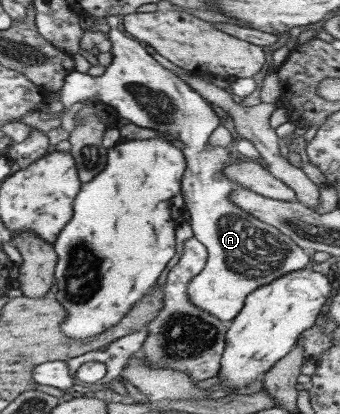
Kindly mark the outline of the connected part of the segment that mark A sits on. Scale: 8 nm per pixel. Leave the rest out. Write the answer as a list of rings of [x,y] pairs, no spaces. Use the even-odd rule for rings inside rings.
[[[107,16],[105,24],[109,26],[107,35],[111,42],[112,59],[104,72],[90,79],[66,79],[61,88],[50,92],[51,98],[63,104],[73,104],[95,97],[106,109],[113,110],[129,123],[165,131],[185,144],[181,149],[186,164],[180,182],[182,199],[190,216],[193,238],[206,248],[206,263],[201,272],[188,282],[186,294],[191,304],[228,324],[241,310],[249,292],[286,272],[305,269],[309,253],[228,200],[236,186],[222,173],[222,168],[231,158],[227,156],[225,147],[207,146],[207,137],[222,123],[211,109],[211,104],[203,101],[178,75],[159,65],[145,51],[142,42],[122,30],[119,18]]]

